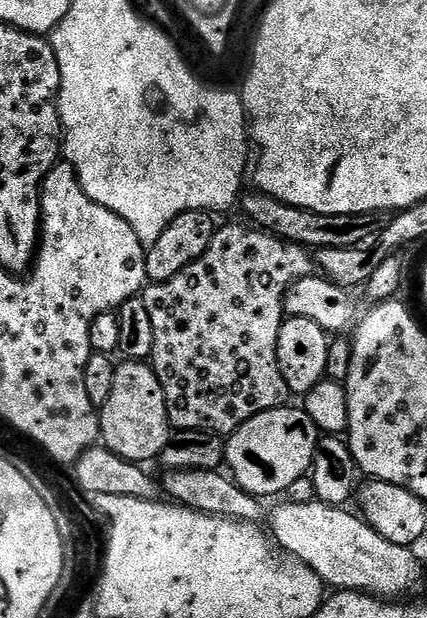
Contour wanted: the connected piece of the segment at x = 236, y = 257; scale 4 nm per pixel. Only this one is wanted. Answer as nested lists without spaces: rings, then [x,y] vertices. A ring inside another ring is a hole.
[[[246,223],[243,224],[216,227],[213,242],[209,242],[201,258],[197,258],[189,266],[185,266],[181,274],[173,274],[173,278],[165,282],[148,283],[141,293],[145,310],[149,310],[149,323],[153,326],[153,350],[149,363],[161,382],[161,390],[165,391],[166,408],[172,427],[178,431],[197,429],[212,432],[218,436],[229,436],[257,413],[282,408],[288,403],[289,393],[285,386],[285,378],[281,378],[281,366],[277,362],[277,334],[281,334],[281,326],[285,319],[283,295],[287,293],[293,282],[312,275],[313,256],[302,244],[289,244],[285,240],[270,236],[268,232],[261,232]]]

